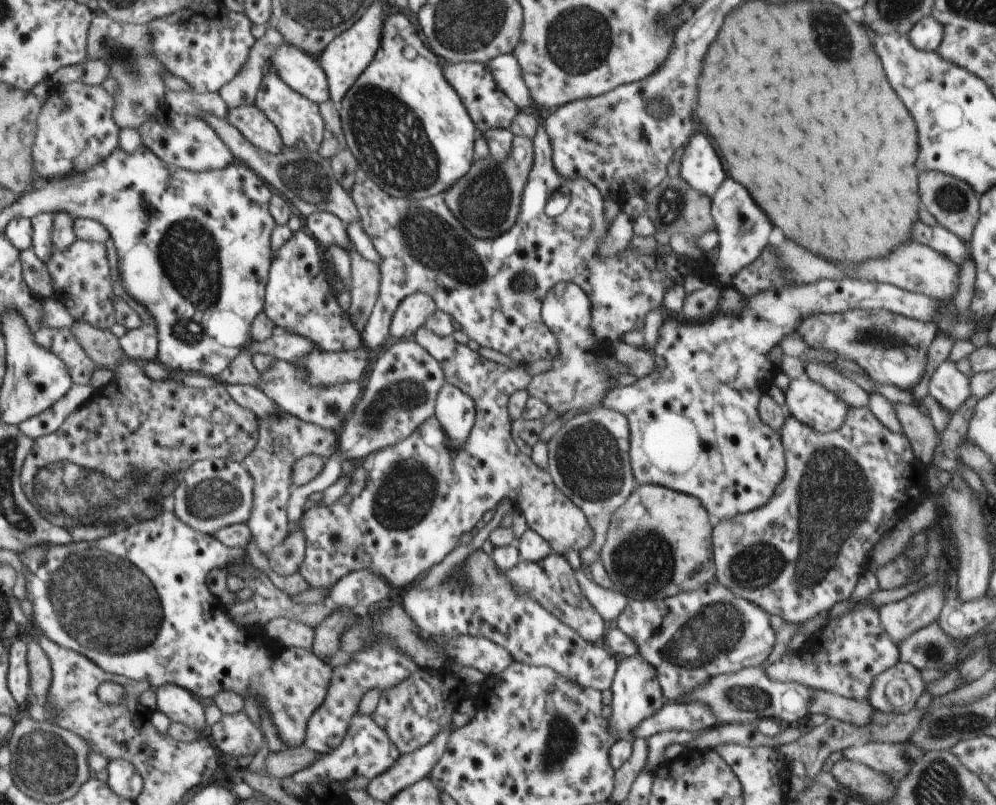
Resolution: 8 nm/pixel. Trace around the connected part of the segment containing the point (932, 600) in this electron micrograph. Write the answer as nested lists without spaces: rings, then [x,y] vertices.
[[[925,587],[905,599],[879,608],[881,627],[898,647],[912,633],[937,620],[945,601],[944,587]]]

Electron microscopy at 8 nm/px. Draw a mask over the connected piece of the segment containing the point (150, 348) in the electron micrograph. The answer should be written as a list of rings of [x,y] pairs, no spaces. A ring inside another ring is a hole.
[[[112,236],[105,242],[105,245],[108,246],[108,260],[110,260],[113,275],[114,294],[124,300],[141,318],[141,325],[137,329],[130,329],[123,337],[119,338],[122,350],[128,359],[135,362],[156,361],[159,345],[156,323],[146,307],[136,302],[123,287],[117,248]]]

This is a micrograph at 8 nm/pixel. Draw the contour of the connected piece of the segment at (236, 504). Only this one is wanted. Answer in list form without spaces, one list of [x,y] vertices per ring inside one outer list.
[[[223,458],[202,459],[180,473],[177,488],[171,496],[173,512],[195,531],[214,535],[226,527],[250,521],[254,490],[255,478],[245,463]]]

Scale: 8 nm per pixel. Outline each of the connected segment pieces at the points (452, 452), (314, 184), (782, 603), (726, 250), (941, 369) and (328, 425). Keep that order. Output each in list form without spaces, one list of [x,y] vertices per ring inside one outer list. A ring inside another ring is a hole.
[[[424,325],[416,330],[412,338],[418,344],[421,344],[436,360],[438,360],[441,364],[442,370],[444,371],[447,382],[457,386],[475,402],[476,418],[470,436],[468,437],[466,444],[461,449],[454,449],[449,444],[446,433],[439,423],[439,420],[436,417],[430,417],[428,420],[425,420],[423,424],[420,425],[410,436],[408,436],[408,438],[401,440],[398,444],[395,444],[392,447],[369,454],[363,464],[363,467],[367,472],[366,488],[357,497],[353,498],[351,504],[344,505],[338,501],[332,506],[312,505],[304,512],[303,517],[299,520],[299,522],[293,525],[293,527],[299,528],[299,530],[304,533],[306,543],[304,562],[301,564],[301,568],[298,573],[306,579],[306,582],[310,587],[329,590],[344,575],[350,574],[354,571],[368,569],[369,571],[379,574],[380,577],[384,578],[386,583],[390,582],[390,586],[392,586],[392,588],[404,588],[404,586],[408,586],[410,582],[414,582],[420,574],[424,574],[424,570],[429,570],[432,566],[434,566],[434,564],[442,562],[442,560],[444,560],[444,558],[446,558],[446,556],[448,556],[448,554],[450,554],[456,546],[459,546],[459,540],[462,534],[471,531],[472,528],[480,522],[482,516],[484,516],[488,510],[495,509],[497,504],[501,500],[504,500],[504,498],[510,498],[510,500],[514,502],[516,511],[525,516],[528,528],[535,530],[543,539],[546,539],[550,543],[554,553],[562,555],[570,549],[581,551],[588,548],[593,541],[594,531],[588,522],[587,516],[582,512],[582,510],[580,510],[579,506],[576,506],[554,484],[550,473],[534,464],[532,459],[529,456],[526,456],[513,441],[511,435],[511,424],[513,423],[513,420],[510,419],[510,414],[508,413],[508,398],[510,398],[510,395],[513,392],[516,392],[516,390],[526,389],[528,384],[530,384],[532,374],[528,371],[528,368],[524,365],[518,364],[517,368],[510,370],[510,368],[480,355],[478,351],[471,350],[468,345],[458,343],[454,340],[452,335],[439,335],[433,330],[426,328]]]
[[[204,113],[203,118],[219,134],[219,137],[226,143],[235,158],[242,160],[246,166],[260,175],[268,185],[274,186],[275,190],[282,194],[290,206],[296,207],[302,218],[326,210],[335,214],[345,225],[360,221],[359,212],[352,197],[338,182],[338,179],[334,179],[330,160],[325,159],[319,152],[315,153],[308,149],[300,150],[295,147],[284,146],[282,151],[273,155],[250,144],[227,119],[215,117],[214,113]]]
[[[853,407],[847,412],[846,418],[838,430],[821,433],[794,417],[787,414],[784,426],[780,432],[781,441],[785,452],[786,470],[781,483],[775,488],[773,497],[756,510],[737,514],[732,518],[722,518],[713,523],[712,533],[712,558],[715,564],[715,579],[724,588],[727,588],[734,596],[746,599],[754,603],[769,616],[776,615],[787,623],[804,623],[812,617],[820,615],[834,608],[837,602],[846,602],[854,592],[858,578],[866,571],[866,562],[869,560],[869,552],[873,546],[886,534],[897,522],[910,512],[910,506],[914,506],[912,496],[906,492],[908,484],[912,482],[912,476],[916,472],[916,455],[913,453],[908,437],[904,432],[896,432],[880,422],[869,407]]]
[[[726,178],[726,182],[713,194],[711,215],[719,234],[718,260],[714,264],[715,284],[724,289],[732,287],[735,274],[745,269],[762,254],[768,244],[768,236],[772,232],[772,222],[752,200],[750,192],[742,184],[734,182],[732,178]]]
[[[946,360],[938,365],[931,376],[928,392],[944,409],[950,418],[961,404],[971,395],[970,377],[956,368],[956,365]]]
[[[276,359],[269,367],[266,367],[266,370],[259,373],[259,386],[256,387],[278,403],[284,413],[333,431],[340,430],[343,422],[351,417],[354,405],[363,392],[358,381],[312,386],[307,381],[305,371],[281,359]]]

